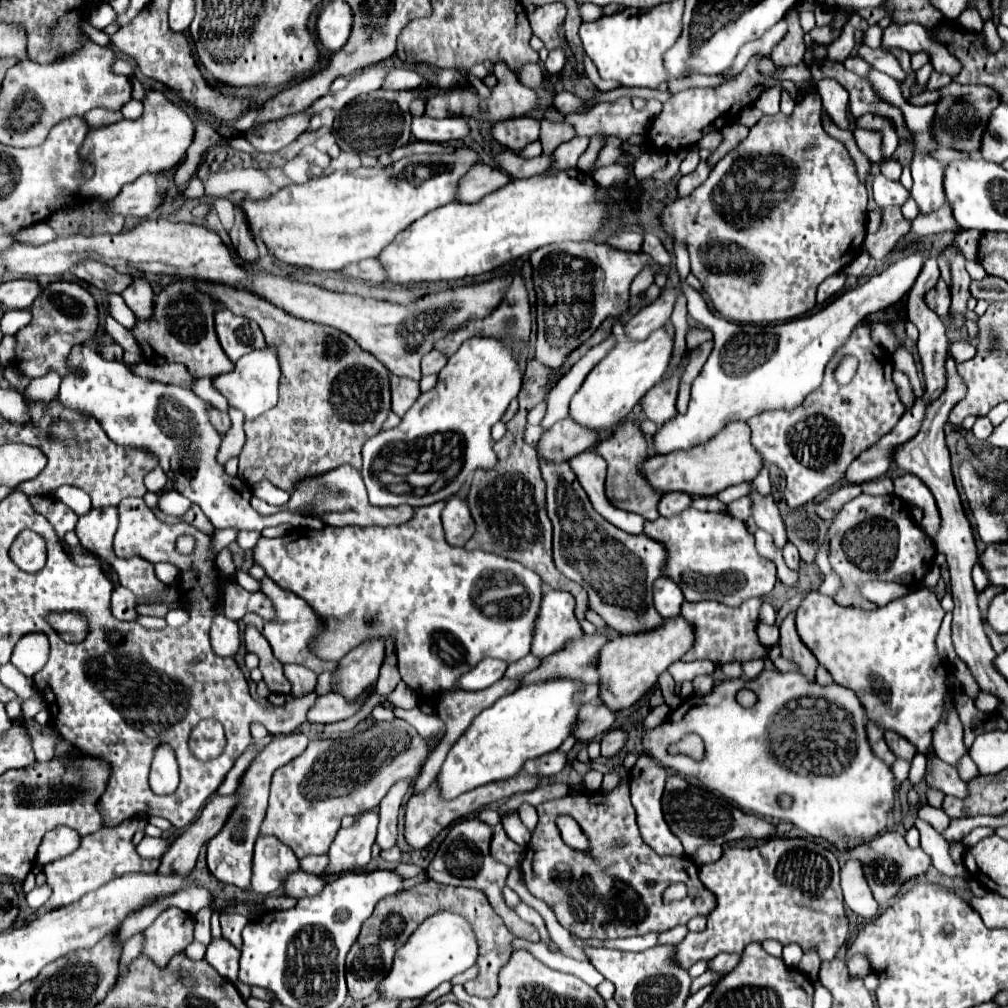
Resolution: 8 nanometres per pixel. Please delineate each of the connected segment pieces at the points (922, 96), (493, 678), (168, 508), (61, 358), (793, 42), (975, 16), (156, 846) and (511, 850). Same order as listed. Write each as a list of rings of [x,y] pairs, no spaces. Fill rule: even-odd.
[[[923,91],[923,93],[911,93],[907,103],[911,105],[927,105],[927,103],[935,103],[939,99],[937,91]]]
[[[483,659],[469,673],[461,675],[461,681],[457,681],[455,687],[463,691],[479,691],[479,689],[491,687],[503,677],[505,669],[507,669],[507,663],[499,659]]]
[[[169,489],[169,491],[163,491],[159,495],[159,509],[165,513],[165,515],[183,515],[187,509],[189,509],[189,501],[187,497],[183,497],[181,493],[177,493],[175,489]]]
[[[53,281],[41,289],[37,301],[33,301],[29,311],[33,319],[15,335],[17,347],[13,367],[29,379],[43,377],[45,373],[49,373],[49,369],[57,371],[59,377],[65,377],[71,371],[75,375],[81,375],[79,369],[71,369],[67,365],[67,357],[73,345],[83,345],[85,341],[93,339],[97,331],[99,311],[93,295],[75,281]]]
[[[791,9],[785,15],[785,21],[789,25],[785,37],[773,47],[771,51],[771,59],[779,69],[797,65],[803,61],[805,55],[805,43],[803,43],[803,29],[799,25],[799,15],[795,9]]]
[[[966,9],[963,11],[957,19],[957,23],[964,29],[976,32],[981,32],[984,25],[979,13],[974,9]]]
[[[143,837],[141,843],[137,845],[137,853],[145,859],[161,859],[163,853],[169,849],[167,841],[163,839],[155,839],[155,837]]]
[[[495,825],[493,827],[493,839],[491,839],[491,857],[507,867],[519,867],[519,861],[521,861],[521,855],[523,855],[523,847],[513,843],[503,825]]]

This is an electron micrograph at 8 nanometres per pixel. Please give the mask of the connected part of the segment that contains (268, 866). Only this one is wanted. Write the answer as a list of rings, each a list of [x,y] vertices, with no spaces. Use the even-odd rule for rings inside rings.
[[[259,837],[253,855],[251,891],[269,895],[281,887],[283,879],[299,869],[293,851],[275,837]]]

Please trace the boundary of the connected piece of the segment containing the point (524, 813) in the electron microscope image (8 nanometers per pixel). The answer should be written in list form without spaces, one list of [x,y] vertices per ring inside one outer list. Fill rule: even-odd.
[[[521,805],[519,817],[521,817],[521,821],[523,821],[531,831],[535,829],[535,825],[537,825],[537,811],[535,811],[533,805]]]

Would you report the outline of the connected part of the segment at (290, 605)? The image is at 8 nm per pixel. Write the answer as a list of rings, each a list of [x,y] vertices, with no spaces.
[[[263,577],[263,581],[261,581],[261,591],[263,593],[267,593],[267,597],[273,601],[273,605],[275,605],[275,609],[277,609],[277,615],[275,615],[275,619],[273,621],[263,621],[261,617],[257,617],[257,615],[247,615],[245,619],[243,619],[243,623],[245,625],[253,625],[253,627],[257,627],[261,633],[263,633],[263,637],[269,641],[269,645],[273,647],[273,653],[275,653],[275,657],[281,661],[281,663],[299,663],[299,665],[305,665],[305,667],[309,667],[309,669],[313,669],[315,673],[321,673],[321,671],[325,671],[325,669],[335,669],[337,667],[337,663],[323,663],[319,657],[315,657],[311,651],[309,651],[309,647],[307,647],[307,641],[309,641],[309,637],[313,637],[317,631],[319,631],[319,617],[313,613],[313,609],[301,599],[301,597],[297,597],[295,593],[291,593],[291,591],[287,591],[287,589],[281,589],[275,581],[271,581],[269,577]]]

